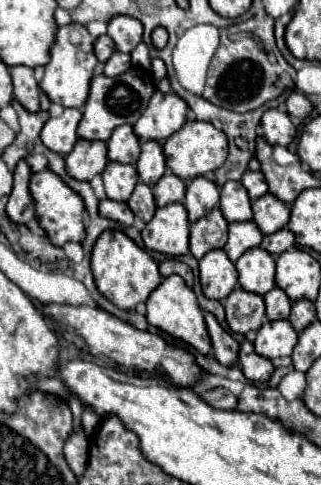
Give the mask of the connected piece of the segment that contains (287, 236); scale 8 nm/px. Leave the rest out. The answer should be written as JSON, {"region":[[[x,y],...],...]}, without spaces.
{"region":[[[283,228],[279,232],[263,236],[263,242],[261,242],[261,248],[265,248],[273,256],[279,256],[281,252],[285,252],[285,250],[289,250],[293,246],[295,246],[295,238],[293,238],[289,228]]]}

